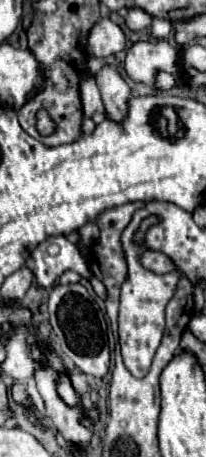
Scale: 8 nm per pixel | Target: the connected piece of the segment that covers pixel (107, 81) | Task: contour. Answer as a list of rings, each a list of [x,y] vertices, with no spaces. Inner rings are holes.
[[[103,67],[95,79],[101,91],[101,99],[105,103],[107,117],[115,123],[121,123],[127,115],[127,103],[131,99],[129,85],[121,79],[121,75],[113,67]]]

